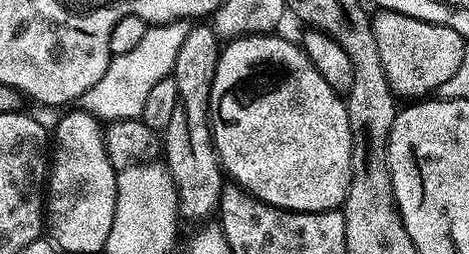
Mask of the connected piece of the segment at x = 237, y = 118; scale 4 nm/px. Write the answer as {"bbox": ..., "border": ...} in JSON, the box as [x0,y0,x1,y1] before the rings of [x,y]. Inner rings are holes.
{"bbox":[208,33,352,211],"border":[[[280,33],[246,34],[225,42],[221,46],[218,63],[214,69],[208,113],[212,125],[212,143],[216,147],[216,156],[220,158],[221,168],[231,182],[249,191],[255,199],[261,199],[263,203],[269,203],[287,211],[335,211],[343,208],[352,176],[352,130],[348,120],[348,104],[337,95],[334,89],[330,89],[330,85],[326,85],[322,73],[314,69],[310,57],[306,57],[299,42],[292,40],[291,43],[290,40],[283,39]]]}

